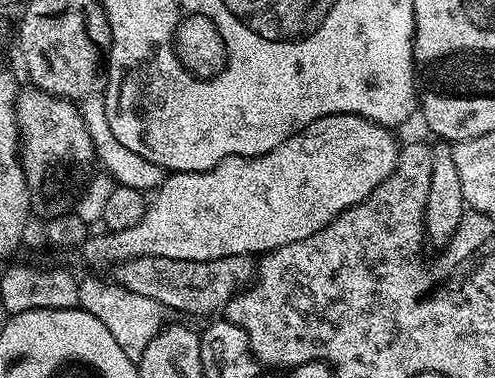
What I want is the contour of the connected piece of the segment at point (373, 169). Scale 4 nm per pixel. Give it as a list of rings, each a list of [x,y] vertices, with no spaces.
[[[327,115],[310,125],[306,125],[306,129],[302,129],[294,137],[282,141],[282,145],[270,149],[270,153],[265,155],[256,155],[253,159],[247,159],[241,155],[231,155],[223,159],[218,165],[214,165],[214,169],[209,171],[178,171],[169,174],[151,196],[150,202],[144,208],[142,221],[138,221],[138,225],[133,225],[131,229],[108,231],[103,233],[104,235],[89,234],[88,238],[80,244],[78,254],[88,263],[108,262],[109,265],[125,263],[138,257],[174,257],[186,261],[210,261],[211,259],[221,259],[231,255],[256,257],[265,251],[278,249],[282,245],[302,241],[306,237],[318,233],[318,229],[322,229],[327,223],[334,221],[346,209],[350,209],[364,199],[369,198],[374,193],[374,189],[377,189],[378,185],[382,185],[392,175],[397,161],[400,160],[400,147],[392,135],[395,134],[389,128],[382,126],[380,123],[372,123],[360,115]]]

